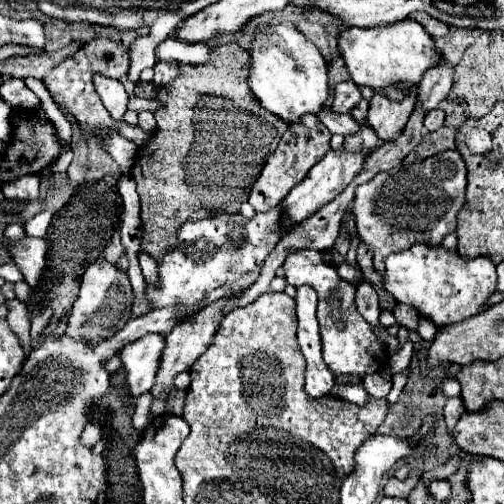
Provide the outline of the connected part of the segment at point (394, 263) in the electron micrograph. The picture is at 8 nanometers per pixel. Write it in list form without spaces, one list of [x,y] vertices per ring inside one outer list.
[[[415,243],[413,247],[405,251],[387,255],[381,277],[383,277],[383,289],[389,295],[393,295],[397,303],[413,307],[421,317],[433,321],[437,327],[453,325],[453,323],[465,321],[485,311],[489,297],[497,291],[497,271],[495,271],[495,263],[491,261],[491,257],[465,259],[457,251],[443,249],[443,245],[429,245],[429,243]]]

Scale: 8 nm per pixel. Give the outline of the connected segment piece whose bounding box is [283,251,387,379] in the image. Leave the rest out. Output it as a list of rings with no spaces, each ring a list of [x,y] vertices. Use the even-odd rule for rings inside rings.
[[[303,251],[303,253],[291,253],[287,261],[283,263],[287,283],[299,287],[299,285],[311,285],[319,295],[319,329],[321,329],[321,343],[323,343],[323,361],[331,369],[333,375],[373,375],[383,371],[387,365],[387,347],[381,343],[373,327],[357,313],[355,309],[355,291],[357,287],[343,281],[337,275],[337,269],[331,265],[325,265],[321,261],[319,251]]]

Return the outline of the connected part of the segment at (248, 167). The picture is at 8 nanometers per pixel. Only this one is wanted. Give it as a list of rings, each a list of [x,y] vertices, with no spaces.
[[[227,43],[211,49],[211,61],[207,65],[181,65],[179,77],[171,85],[159,89],[157,99],[165,103],[165,109],[155,111],[155,135],[149,145],[139,149],[131,169],[141,197],[141,251],[155,261],[161,261],[161,257],[179,245],[177,231],[183,223],[219,213],[237,213],[239,205],[247,201],[249,189],[259,177],[265,159],[275,151],[281,133],[287,131],[289,125],[285,121],[263,111],[247,85],[247,77],[249,53],[235,43]]]

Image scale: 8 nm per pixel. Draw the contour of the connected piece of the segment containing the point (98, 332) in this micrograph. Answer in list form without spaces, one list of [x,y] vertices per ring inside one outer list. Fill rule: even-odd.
[[[97,259],[83,273],[79,295],[77,301],[73,303],[73,311],[65,333],[77,341],[87,341],[91,345],[99,343],[101,339],[113,337],[129,321],[131,303],[133,303],[133,291],[127,273],[105,259]]]

